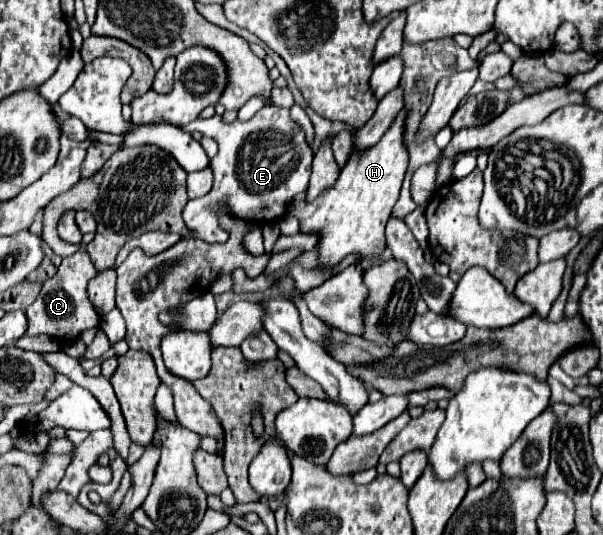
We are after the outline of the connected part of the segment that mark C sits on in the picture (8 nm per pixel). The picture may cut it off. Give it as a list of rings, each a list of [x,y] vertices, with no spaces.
[[[77,250],[73,256],[63,258],[57,274],[53,278],[45,280],[37,300],[25,310],[25,314],[27,314],[27,336],[49,334],[55,340],[73,342],[79,338],[79,334],[83,330],[99,326],[101,316],[95,312],[95,308],[87,296],[87,284],[95,276],[97,276],[97,270],[91,264],[91,258],[85,250]]]

